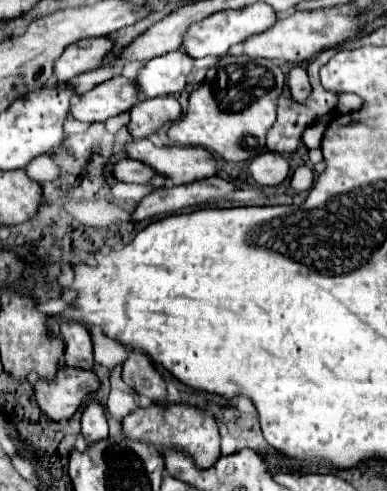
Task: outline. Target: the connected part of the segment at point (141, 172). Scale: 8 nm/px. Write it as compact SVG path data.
M121 159L113 167L113 173L119 181L127 181L127 183L151 183L155 187L163 187L167 183L167 177L159 175L153 167L139 163L135 159Z

